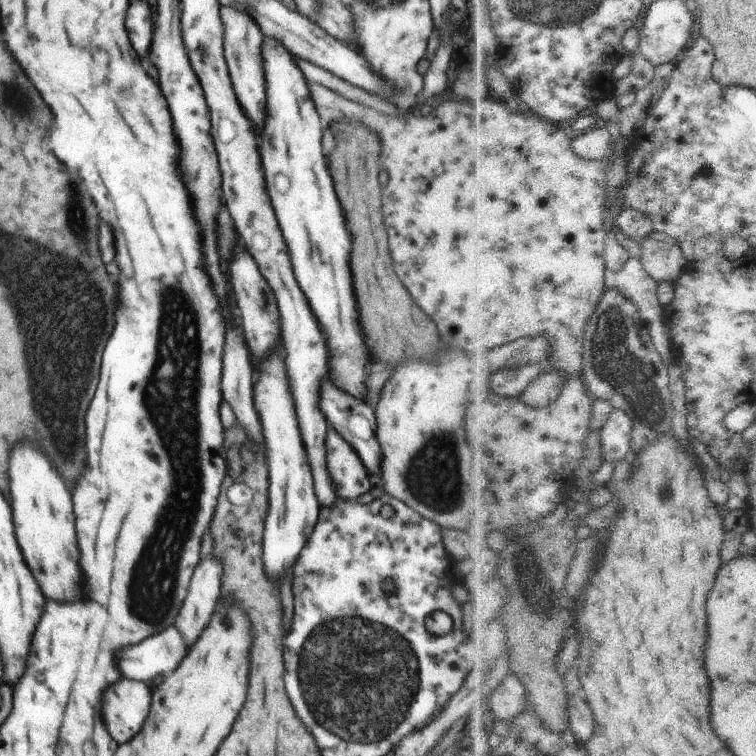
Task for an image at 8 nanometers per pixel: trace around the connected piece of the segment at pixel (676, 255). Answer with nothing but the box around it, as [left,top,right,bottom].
[641,238,689,281]

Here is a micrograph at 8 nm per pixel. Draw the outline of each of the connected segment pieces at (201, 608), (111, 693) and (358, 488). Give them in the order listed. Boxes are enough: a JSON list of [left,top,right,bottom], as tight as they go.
[[173,558,222,648],[104,678,151,744],[326,430,370,500]]

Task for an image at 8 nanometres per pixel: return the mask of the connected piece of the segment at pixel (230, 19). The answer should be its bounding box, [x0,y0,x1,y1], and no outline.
[220,6,264,130]

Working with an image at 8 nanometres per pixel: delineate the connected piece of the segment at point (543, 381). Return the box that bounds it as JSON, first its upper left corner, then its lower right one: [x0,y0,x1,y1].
[522,372,566,409]

